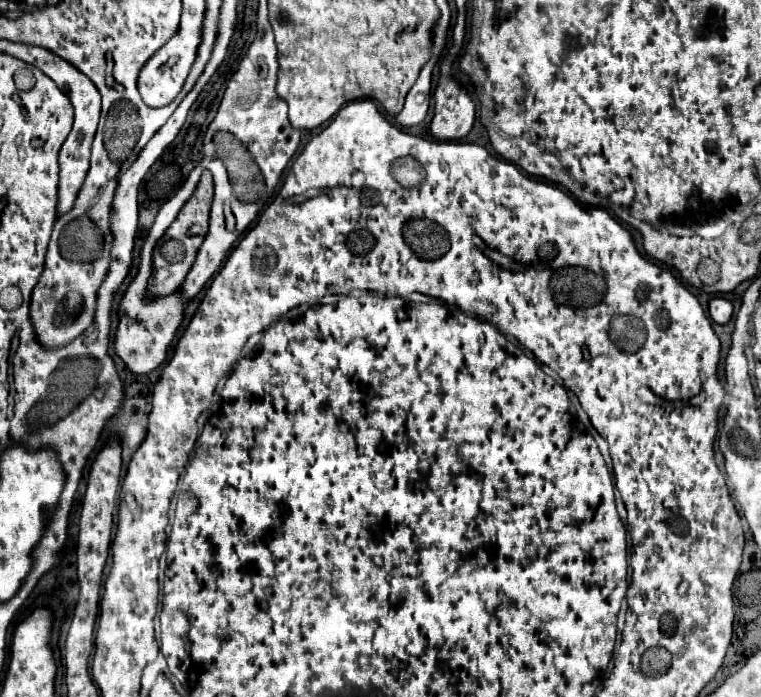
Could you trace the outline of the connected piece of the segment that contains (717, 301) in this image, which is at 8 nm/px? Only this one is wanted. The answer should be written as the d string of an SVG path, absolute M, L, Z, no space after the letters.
M713 297L709 301L709 315L711 315L711 319L715 323L721 323L723 325L723 323L727 323L731 319L733 305L727 299L723 299L723 297Z

